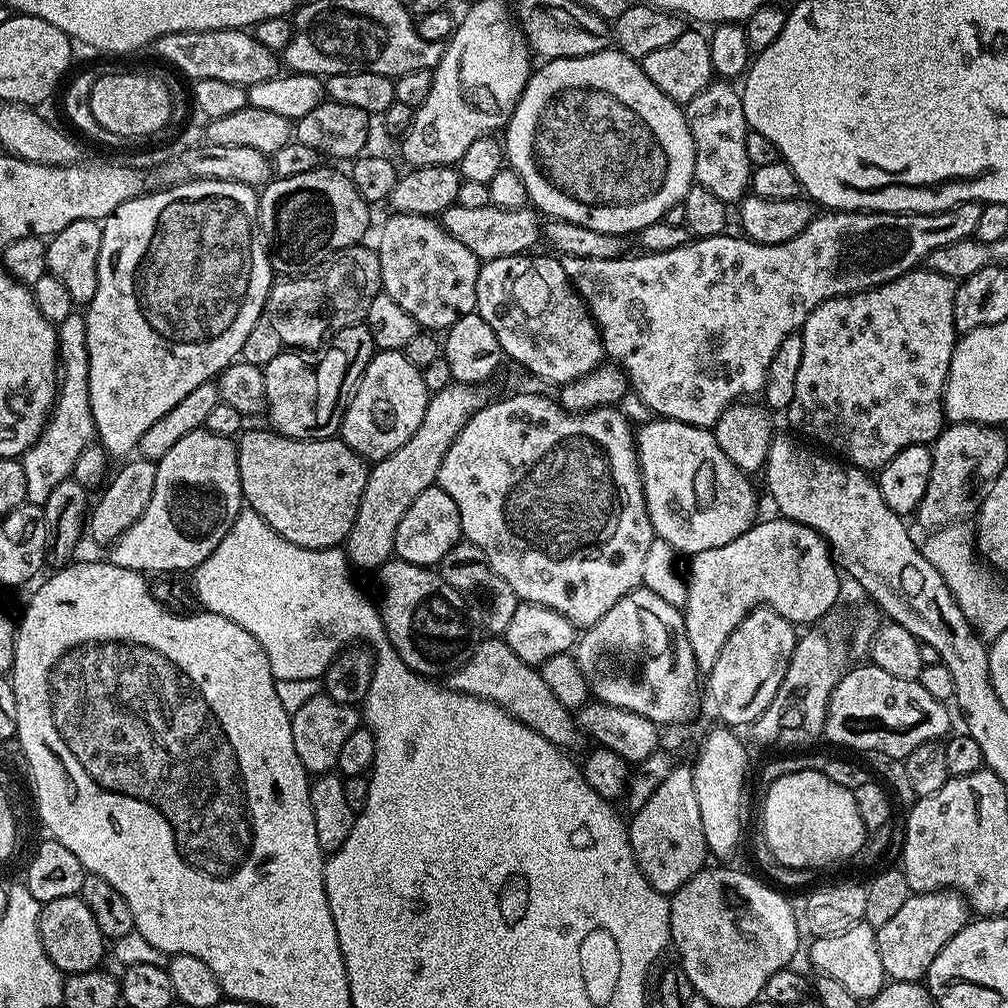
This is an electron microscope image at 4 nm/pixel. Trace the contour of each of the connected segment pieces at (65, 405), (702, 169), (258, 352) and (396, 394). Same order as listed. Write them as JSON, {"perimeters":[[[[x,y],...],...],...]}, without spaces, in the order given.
{"perimeters":[[[[73,312],[57,325],[57,355],[60,367],[56,401],[53,404],[42,434],[21,457],[23,473],[26,474],[27,501],[43,507],[54,487],[71,477],[75,459],[82,454],[84,446],[93,443],[96,427],[89,398],[89,352],[86,350],[86,326],[83,313]]],[[[728,82],[707,84],[691,102],[683,105],[694,138],[695,183],[710,190],[710,194],[718,194],[725,202],[739,201],[749,191],[753,169],[746,158],[744,107],[740,92],[732,87]]],[[[363,243],[353,244],[351,248],[338,250],[329,260],[322,261],[317,268],[311,268],[303,276],[277,279],[268,291],[262,314],[258,314],[258,322],[254,322],[254,330],[250,330],[239,359],[246,364],[263,366],[279,352],[316,350],[325,343],[326,338],[341,332],[342,329],[364,324],[368,318],[370,302],[374,302],[374,298],[381,295],[383,282],[377,249],[372,246],[364,247]]],[[[377,351],[346,406],[340,423],[339,439],[350,446],[350,450],[364,457],[365,461],[375,462],[386,458],[394,454],[402,442],[409,440],[414,430],[418,430],[426,414],[429,395],[423,371],[416,368],[403,351]]]]}

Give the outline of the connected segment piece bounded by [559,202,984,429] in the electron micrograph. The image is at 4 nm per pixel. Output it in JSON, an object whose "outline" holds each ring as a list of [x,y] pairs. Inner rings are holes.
{"outline":[[[966,202],[956,204],[950,210],[941,212],[838,212],[825,211],[823,214],[813,215],[811,222],[790,242],[781,244],[756,244],[753,240],[739,238],[735,240],[732,234],[723,236],[702,236],[692,239],[686,246],[678,246],[674,250],[665,252],[644,252],[640,256],[625,254],[617,260],[606,258],[574,258],[560,256],[562,270],[566,270],[568,281],[576,287],[576,292],[584,299],[588,313],[596,322],[600,331],[600,341],[604,344],[604,355],[611,363],[623,370],[628,378],[631,391],[641,398],[648,407],[649,413],[665,420],[686,422],[690,426],[711,429],[718,422],[718,418],[731,404],[743,401],[745,398],[756,398],[764,391],[764,383],[768,377],[768,367],[778,354],[778,346],[786,342],[788,336],[797,335],[803,329],[806,318],[822,302],[835,296],[849,296],[855,292],[865,292],[868,288],[877,288],[889,284],[892,280],[904,276],[906,273],[919,269],[928,259],[928,255],[940,246],[950,246],[952,242],[975,237],[976,227],[984,213],[984,205]]]}

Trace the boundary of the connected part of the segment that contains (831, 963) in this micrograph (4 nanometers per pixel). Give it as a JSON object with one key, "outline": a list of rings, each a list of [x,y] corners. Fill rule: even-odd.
{"outline":[[[863,922],[842,930],[842,934],[817,936],[808,948],[808,960],[817,969],[819,975],[834,978],[854,998],[861,1002],[873,1000],[883,990],[886,977],[882,966],[882,957],[878,955],[876,929]]]}

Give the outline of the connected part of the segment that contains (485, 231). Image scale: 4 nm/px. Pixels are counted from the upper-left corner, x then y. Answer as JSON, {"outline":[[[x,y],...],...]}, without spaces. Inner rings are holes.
{"outline":[[[454,203],[440,213],[438,221],[454,238],[483,262],[494,258],[510,258],[531,253],[542,240],[542,220],[531,207],[502,209],[490,203],[468,209]]]}

